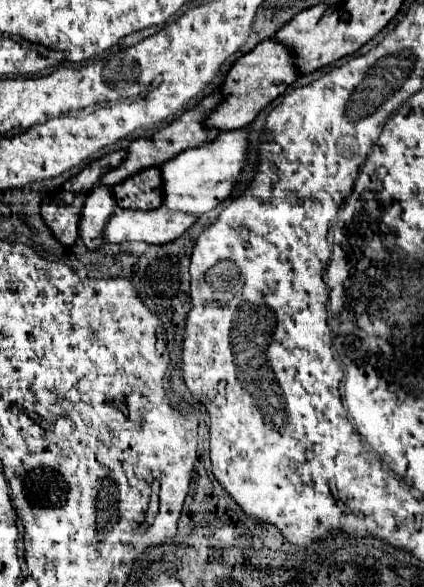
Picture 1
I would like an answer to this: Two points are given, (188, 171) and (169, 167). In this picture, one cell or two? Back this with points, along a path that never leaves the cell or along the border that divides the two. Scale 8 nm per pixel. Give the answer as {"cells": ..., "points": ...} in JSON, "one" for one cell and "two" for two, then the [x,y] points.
{"cells":"one","points":[[178,169]]}

